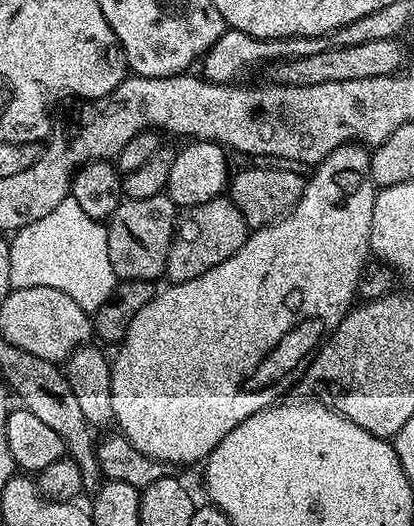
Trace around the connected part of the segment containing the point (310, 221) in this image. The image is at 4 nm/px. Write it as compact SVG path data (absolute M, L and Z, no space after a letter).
M351 143L336 147L328 159L321 161L313 170L314 173L305 182L300 203L286 217L273 221L271 225L263 225L247 236L244 247L232 255L232 259L224 259L220 267L212 267L212 271L204 271L204 275L196 275L196 279L188 279L179 285L170 283L166 290L155 292L154 298L132 319L132 327L128 327L126 338L117 346L118 354L113 354L110 374L112 375L112 411L113 422L119 425L121 436L129 441L136 451L148 455L153 460L161 461L167 467L173 465L194 465L205 462L210 452L232 431L232 427L240 427L244 419L256 415L261 409L269 409L279 400L281 393L286 393L294 384L301 382L306 376L306 368L310 366L315 353L322 342L329 337L355 304L354 296L360 293L364 280L362 268L366 260L371 260L370 228L372 227L372 211L376 186L370 170L371 150L361 143Z

